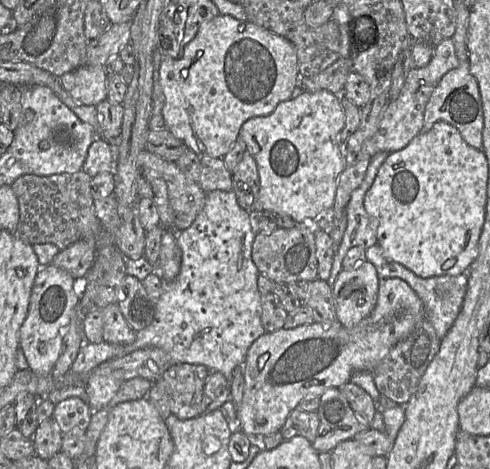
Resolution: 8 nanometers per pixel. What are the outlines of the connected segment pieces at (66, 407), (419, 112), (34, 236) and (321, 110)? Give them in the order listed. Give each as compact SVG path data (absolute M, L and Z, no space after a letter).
M69 397L55 406L53 418L59 424L62 434L86 432L92 416L89 405L78 397Z
M449 38L434 46L431 61L427 66L411 69L408 72L399 97L387 105L378 131L366 143L366 150L371 157L381 152L392 153L401 150L421 132L429 99L442 77L458 65L455 45L453 39Z
M82 170L50 176L26 174L17 178L10 186L19 203L16 230L19 239L31 245L54 244L59 250L87 237L94 237L97 242L103 228L94 210L91 178Z
M297 88L293 96L280 102L271 114L250 118L242 125L239 136L258 167L260 210L286 214L300 224L305 219L314 219L322 211L333 208L337 181L345 167L345 157L339 143L344 125L344 109L332 92L309 92Z

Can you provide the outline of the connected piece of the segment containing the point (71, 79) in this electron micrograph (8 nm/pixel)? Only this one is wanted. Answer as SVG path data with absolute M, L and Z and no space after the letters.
M82 66L59 77L71 97L87 106L107 99L107 72L102 66Z

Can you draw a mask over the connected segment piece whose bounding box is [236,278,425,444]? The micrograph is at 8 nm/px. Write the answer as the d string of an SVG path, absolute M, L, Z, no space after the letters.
M400 278L381 279L378 289L378 299L375 308L371 314L360 321L353 328L344 327L339 321L332 324L320 324L314 322L310 325L302 325L293 329L280 329L272 333L265 333L260 336L248 350L246 360L243 366L244 375L244 393L241 404L236 410L236 420L239 425L240 431L250 437L251 444L255 439L261 438L273 432L280 432L281 428L286 422L290 413L300 404L306 396L320 397L329 388L339 388L342 385L350 382L351 376L358 371L371 371L375 366L389 353L389 351L401 340L403 340L415 327L415 325L425 318L424 307L421 299L415 291Z

